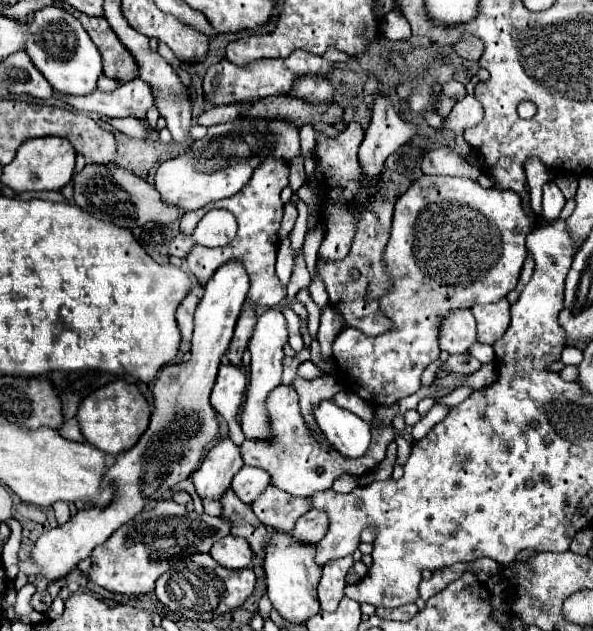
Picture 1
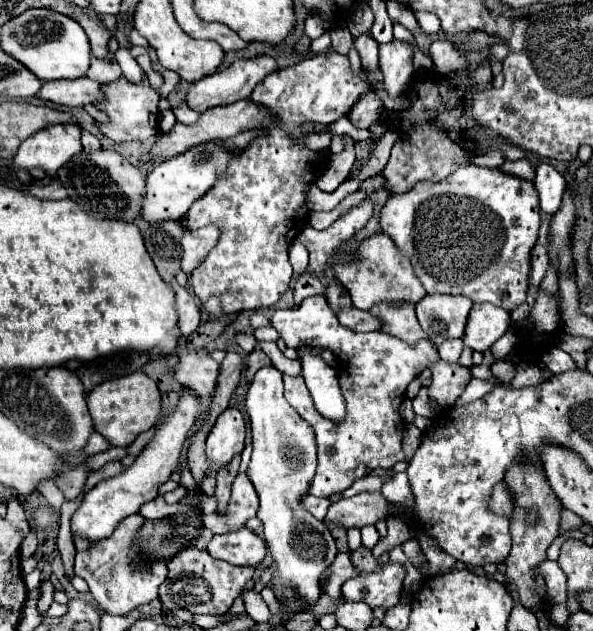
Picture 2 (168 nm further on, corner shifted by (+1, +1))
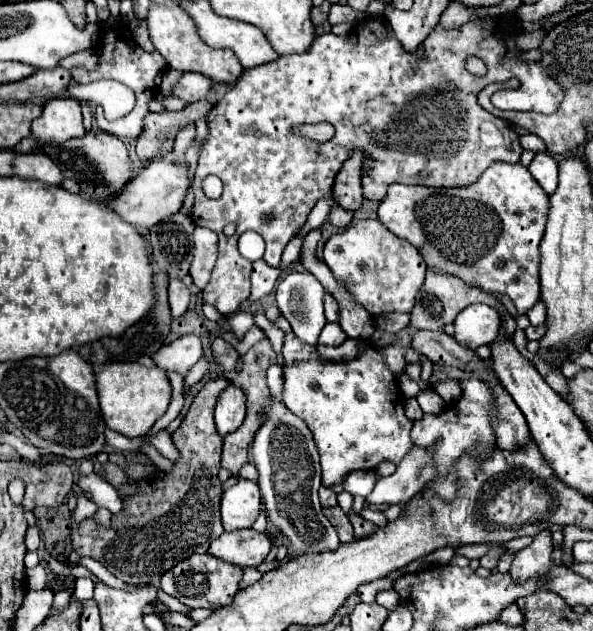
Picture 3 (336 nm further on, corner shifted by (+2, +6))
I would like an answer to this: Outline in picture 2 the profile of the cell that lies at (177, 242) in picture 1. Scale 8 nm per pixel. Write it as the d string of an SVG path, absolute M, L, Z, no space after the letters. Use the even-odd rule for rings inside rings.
M205 226L199 230L187 230L183 234L181 246L183 246L183 260L181 260L181 268L185 274L191 274L197 264L201 264L201 260L205 260L205 256L215 248L219 240L219 228L217 226Z

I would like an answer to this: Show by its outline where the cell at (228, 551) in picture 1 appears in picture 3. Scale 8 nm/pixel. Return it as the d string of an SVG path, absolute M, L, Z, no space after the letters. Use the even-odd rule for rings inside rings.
M238 529L222 533L210 543L208 553L224 561L236 563L240 567L254 567L266 559L270 553L270 537L256 529Z

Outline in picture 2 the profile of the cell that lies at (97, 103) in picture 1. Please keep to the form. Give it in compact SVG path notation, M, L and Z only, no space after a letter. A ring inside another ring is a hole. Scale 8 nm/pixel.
M83 76L81 80L45 82L35 98L75 108L75 106L101 102L101 92L99 92L99 84L97 82L93 82L93 80Z

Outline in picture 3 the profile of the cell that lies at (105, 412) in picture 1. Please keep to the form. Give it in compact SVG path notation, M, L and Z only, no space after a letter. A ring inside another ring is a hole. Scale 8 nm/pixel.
M108 363L104 365L98 373L96 373L96 391L98 391L98 399L100 399L100 411L102 411L102 419L104 423L112 429L118 431L126 437L140 437L144 433L150 431L150 427L166 413L168 405L170 405L170 383L164 371L160 371L160 367L144 367L140 363Z

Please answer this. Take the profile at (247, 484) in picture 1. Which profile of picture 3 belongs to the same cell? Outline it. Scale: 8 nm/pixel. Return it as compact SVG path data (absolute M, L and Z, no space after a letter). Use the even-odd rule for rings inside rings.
M238 479L236 485L222 493L220 515L224 531L252 527L260 513L260 491L254 481Z

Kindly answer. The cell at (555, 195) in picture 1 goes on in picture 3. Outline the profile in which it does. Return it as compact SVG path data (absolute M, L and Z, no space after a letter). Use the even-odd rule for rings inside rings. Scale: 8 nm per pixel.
M536 153L534 161L530 163L532 177L540 183L540 187L552 195L558 187L558 163L548 153Z

